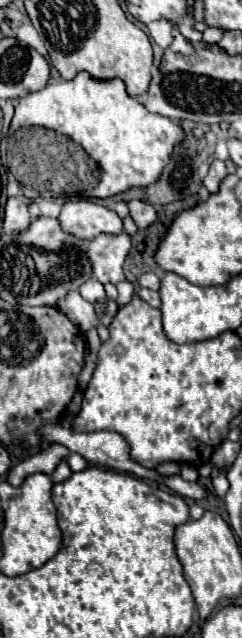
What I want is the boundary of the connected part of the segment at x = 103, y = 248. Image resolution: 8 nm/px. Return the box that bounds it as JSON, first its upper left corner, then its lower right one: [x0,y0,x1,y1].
[89,231,131,283]

